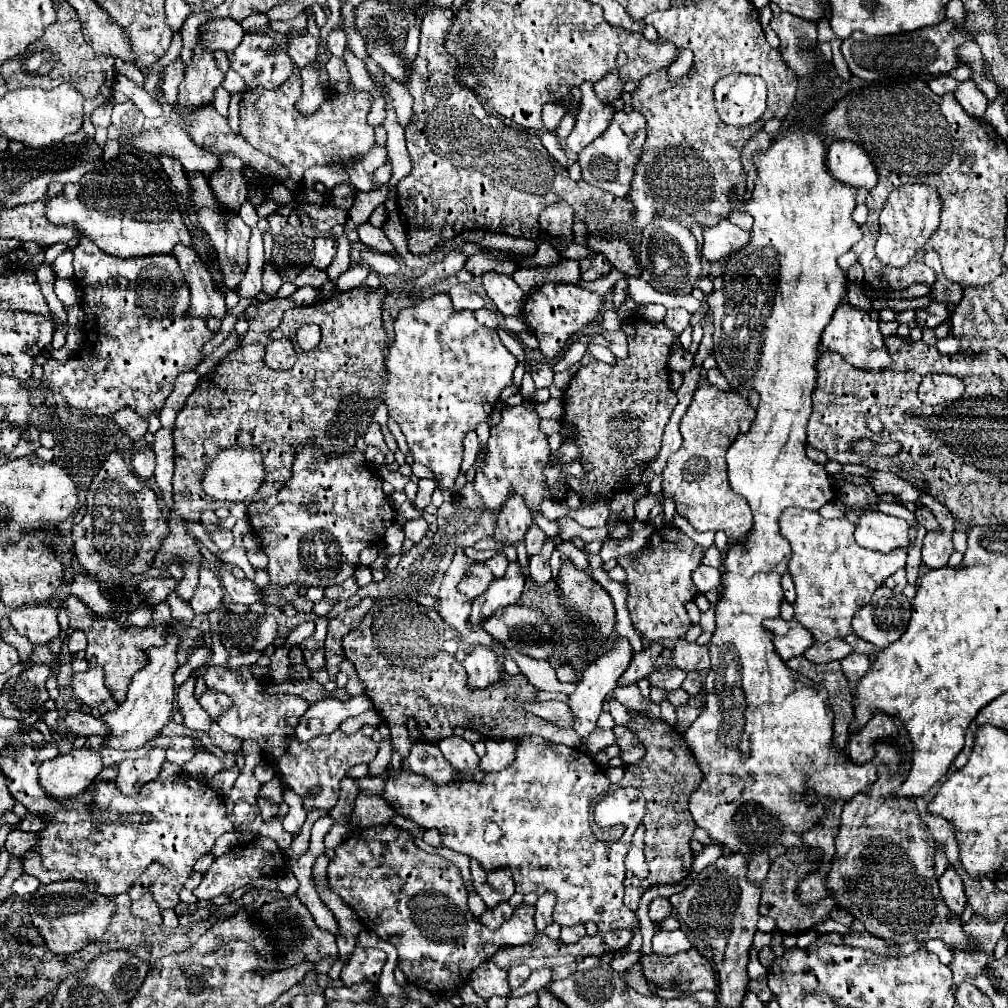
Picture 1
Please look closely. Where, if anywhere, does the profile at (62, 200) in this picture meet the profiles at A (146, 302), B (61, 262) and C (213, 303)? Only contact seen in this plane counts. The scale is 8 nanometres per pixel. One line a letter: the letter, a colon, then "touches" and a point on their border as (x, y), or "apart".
A: touches (121, 258)
B: apart
C: touches (183, 245)

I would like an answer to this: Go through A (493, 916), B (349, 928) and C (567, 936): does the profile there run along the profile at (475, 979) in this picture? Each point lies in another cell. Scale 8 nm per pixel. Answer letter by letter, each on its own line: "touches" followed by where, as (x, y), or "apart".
A: apart
B: apart
C: apart

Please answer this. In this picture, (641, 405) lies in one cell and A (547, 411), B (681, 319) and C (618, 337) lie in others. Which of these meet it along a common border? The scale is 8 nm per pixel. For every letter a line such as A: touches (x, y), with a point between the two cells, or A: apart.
A: touches (563, 409)
B: touches (668, 327)
C: touches (628, 351)

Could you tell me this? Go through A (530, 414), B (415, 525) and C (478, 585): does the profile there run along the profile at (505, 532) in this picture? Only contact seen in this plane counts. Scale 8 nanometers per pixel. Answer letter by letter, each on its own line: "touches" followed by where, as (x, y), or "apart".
A: touches (521, 497)
B: apart
C: apart

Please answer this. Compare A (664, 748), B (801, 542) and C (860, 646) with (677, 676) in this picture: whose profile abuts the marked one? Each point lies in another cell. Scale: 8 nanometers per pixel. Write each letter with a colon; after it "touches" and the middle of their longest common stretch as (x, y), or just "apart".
A: apart
B: apart
C: apart

